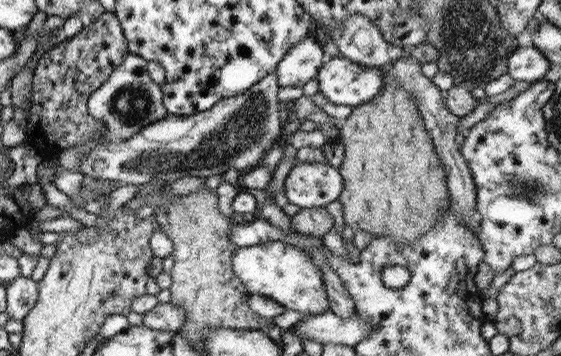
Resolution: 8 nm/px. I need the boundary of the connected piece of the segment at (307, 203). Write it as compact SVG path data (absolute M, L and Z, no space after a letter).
M298 162L291 167L283 182L283 191L289 203L300 209L324 208L338 200L343 180L338 169L324 162Z

